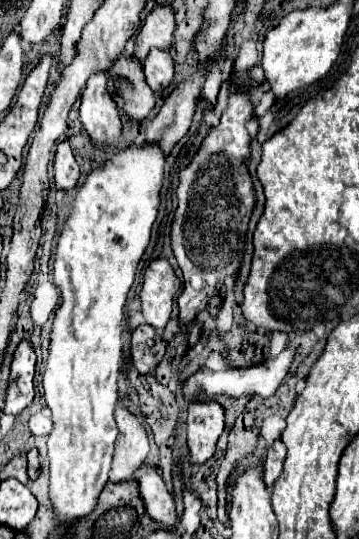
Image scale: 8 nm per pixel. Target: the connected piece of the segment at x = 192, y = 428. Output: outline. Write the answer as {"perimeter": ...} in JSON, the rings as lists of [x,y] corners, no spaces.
{"perimeter":[[[213,400],[193,402],[187,410],[187,444],[189,464],[205,464],[213,452],[219,436],[223,434],[223,408]]]}

